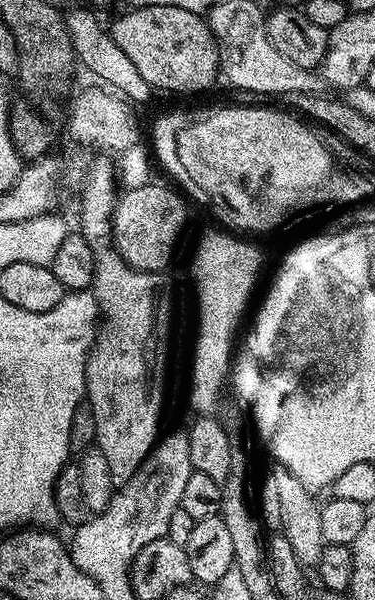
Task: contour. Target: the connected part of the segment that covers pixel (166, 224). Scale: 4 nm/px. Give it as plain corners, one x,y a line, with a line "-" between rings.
148,184
124,189
116,197
115,210
111,213
111,240
117,253
135,270
162,271
171,262
175,245
183,234
187,222
188,203
178,189

